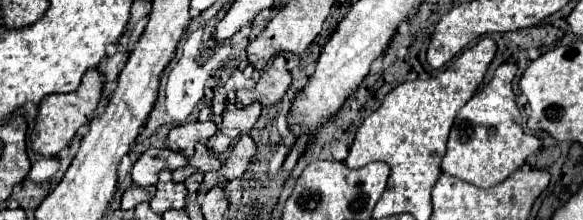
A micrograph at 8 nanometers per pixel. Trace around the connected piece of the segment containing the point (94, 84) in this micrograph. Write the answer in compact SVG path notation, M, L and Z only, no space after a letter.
M96 68L88 70L82 78L82 84L78 90L74 92L68 92L68 94L50 94L46 96L42 102L40 102L40 110L38 110L38 118L36 118L36 124L34 124L34 130L30 134L30 144L32 144L32 150L36 154L42 154L42 156L56 156L64 146L70 144L70 140L74 138L76 130L82 126L82 124L88 124L92 118L94 118L94 110L100 102L100 96L102 96L102 88L104 88L104 82L102 82L102 76Z

